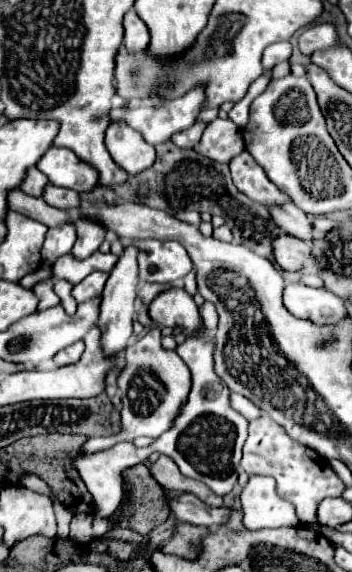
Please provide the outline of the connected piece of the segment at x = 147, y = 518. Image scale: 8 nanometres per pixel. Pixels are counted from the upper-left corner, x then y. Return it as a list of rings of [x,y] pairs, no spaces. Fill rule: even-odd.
[[[144,464],[128,468],[124,472],[124,480],[132,484],[132,510],[118,522],[120,528],[110,530],[108,536],[144,542],[144,536],[140,534],[148,534],[154,526],[162,524],[170,514],[166,494]],[[132,530],[138,534],[134,534]]]

